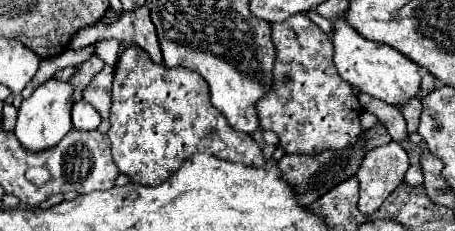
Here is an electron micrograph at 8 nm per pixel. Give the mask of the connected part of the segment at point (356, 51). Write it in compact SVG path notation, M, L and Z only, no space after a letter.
M344 16L334 18L332 24L334 24L334 28L332 28L330 40L334 46L334 66L346 82L356 86L360 92L380 98L392 106L404 104L408 98L414 98L420 92L418 64L414 64L410 58L406 58L392 46L366 40L346 22Z

